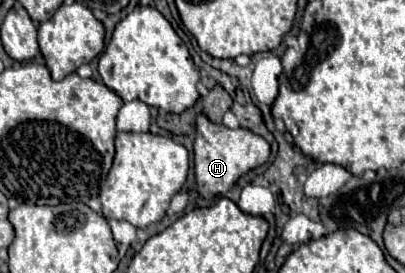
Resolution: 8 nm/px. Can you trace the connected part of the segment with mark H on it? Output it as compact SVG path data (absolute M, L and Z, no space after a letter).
M197 115L197 139L195 139L195 181L197 191L203 199L211 201L217 195L225 195L241 175L267 163L271 155L269 143L247 131L247 129L227 129L225 125L211 123L205 115Z

